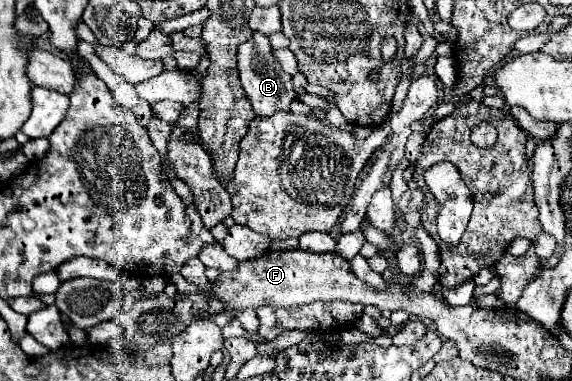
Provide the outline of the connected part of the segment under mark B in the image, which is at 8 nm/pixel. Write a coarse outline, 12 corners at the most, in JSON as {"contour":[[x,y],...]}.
{"contour":[[266,35],[238,45],[242,87],[260,117],[288,111],[290,75]]}

